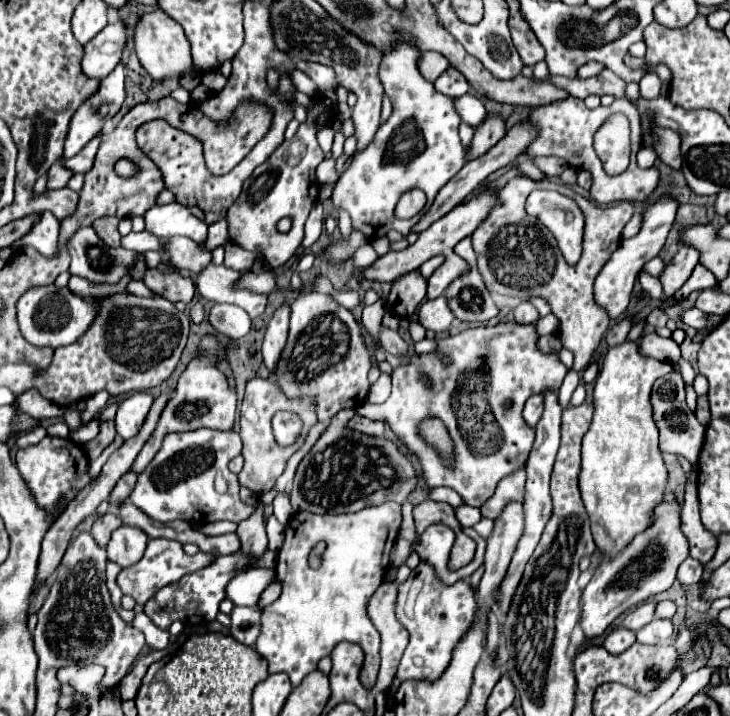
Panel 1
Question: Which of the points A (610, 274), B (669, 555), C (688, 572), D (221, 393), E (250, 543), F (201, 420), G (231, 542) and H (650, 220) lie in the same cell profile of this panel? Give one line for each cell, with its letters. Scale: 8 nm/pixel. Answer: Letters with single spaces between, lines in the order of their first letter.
A H
B
C
D F
E
G

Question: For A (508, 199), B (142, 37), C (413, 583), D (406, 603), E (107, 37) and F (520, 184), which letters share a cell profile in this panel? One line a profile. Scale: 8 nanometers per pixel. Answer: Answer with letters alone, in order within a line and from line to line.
A F
B
C D
E

